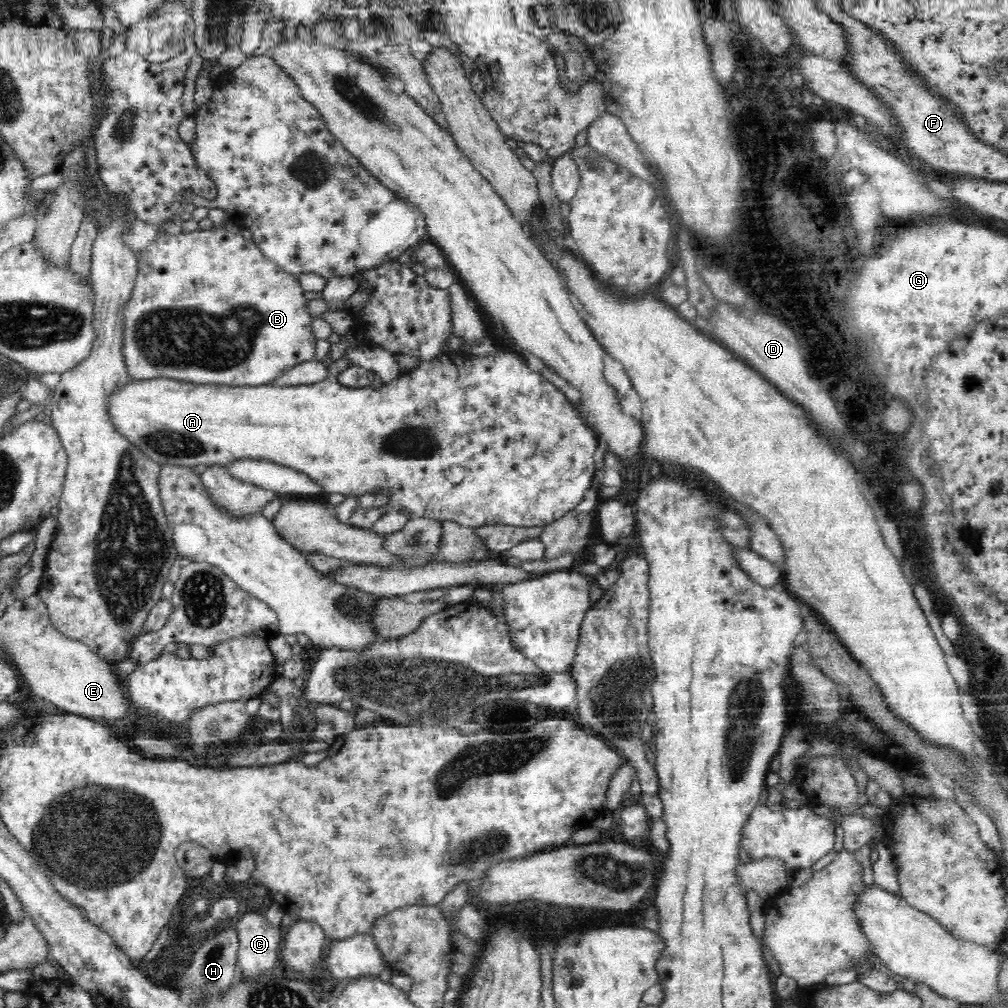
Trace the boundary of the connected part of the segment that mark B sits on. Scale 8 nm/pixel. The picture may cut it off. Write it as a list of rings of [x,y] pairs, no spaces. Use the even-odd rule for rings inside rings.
[[[223,227],[213,230],[194,230],[188,234],[157,234],[138,256],[138,272],[132,292],[121,308],[121,357],[124,359],[131,380],[150,380],[170,378],[198,384],[227,384],[235,387],[270,385],[290,368],[314,359],[318,337],[312,331],[312,313],[308,311],[308,302],[304,298],[304,289],[299,277],[284,270],[280,264],[269,260],[252,240],[246,240],[242,234],[226,231]]]

